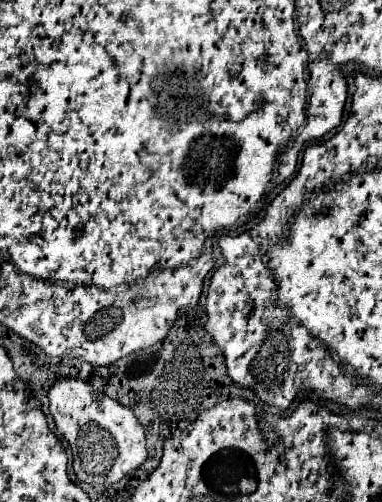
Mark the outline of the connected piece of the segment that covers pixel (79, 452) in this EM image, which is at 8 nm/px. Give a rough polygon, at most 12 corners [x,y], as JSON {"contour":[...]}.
{"contour":[[79,379],[49,391],[77,481],[113,485],[145,463],[131,409]]}

